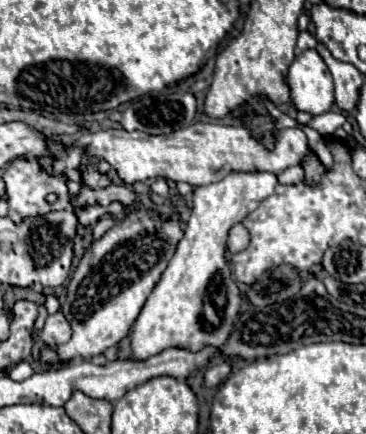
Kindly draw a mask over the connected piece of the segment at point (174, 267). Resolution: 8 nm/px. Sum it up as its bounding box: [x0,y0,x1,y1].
[132,172,278,360]

